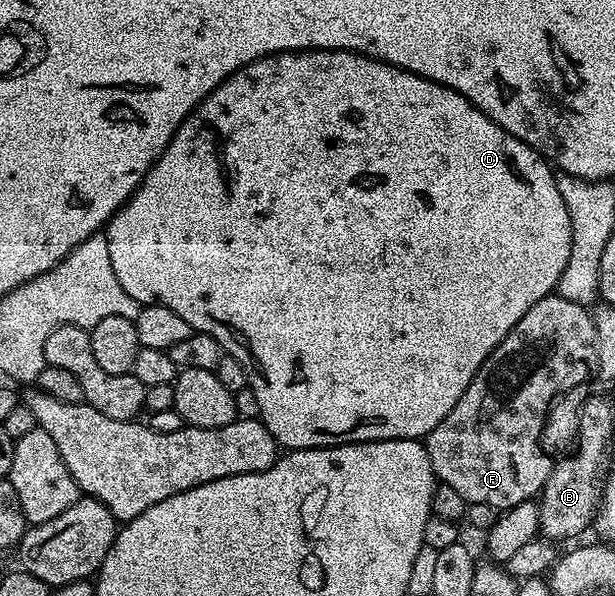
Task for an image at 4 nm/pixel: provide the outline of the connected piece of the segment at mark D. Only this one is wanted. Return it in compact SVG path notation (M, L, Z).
M282 51L278 55L266 55L263 59L252 61L242 67L234 75L229 75L193 113L184 120L180 129L172 137L172 141L164 149L164 153L155 161L144 181L136 188L120 210L114 214L104 228L108 241L108 254L112 257L112 270L116 273L116 281L124 285L124 293L132 297L140 305L159 303L179 317L188 321L191 332L207 335L222 346L225 354L236 357L240 365L244 365L244 373L249 394L254 394L258 402L257 414L262 423L272 433L279 448L291 451L303 451L309 447L339 447L345 443L375 443L381 439L417 439L421 440L429 431L436 429L448 413L464 397L464 389L476 377L480 365L508 337L508 333L540 301L551 294L560 281L560 273L564 273L564 265L568 265L568 253L572 253L572 221L568 217L568 209L564 197L560 197L560 189L556 171L542 156L538 155L527 143L512 137L496 121L492 121L472 101L468 101L460 93L448 89L431 79L420 77L411 71L381 63L379 59L369 59L356 51Z

